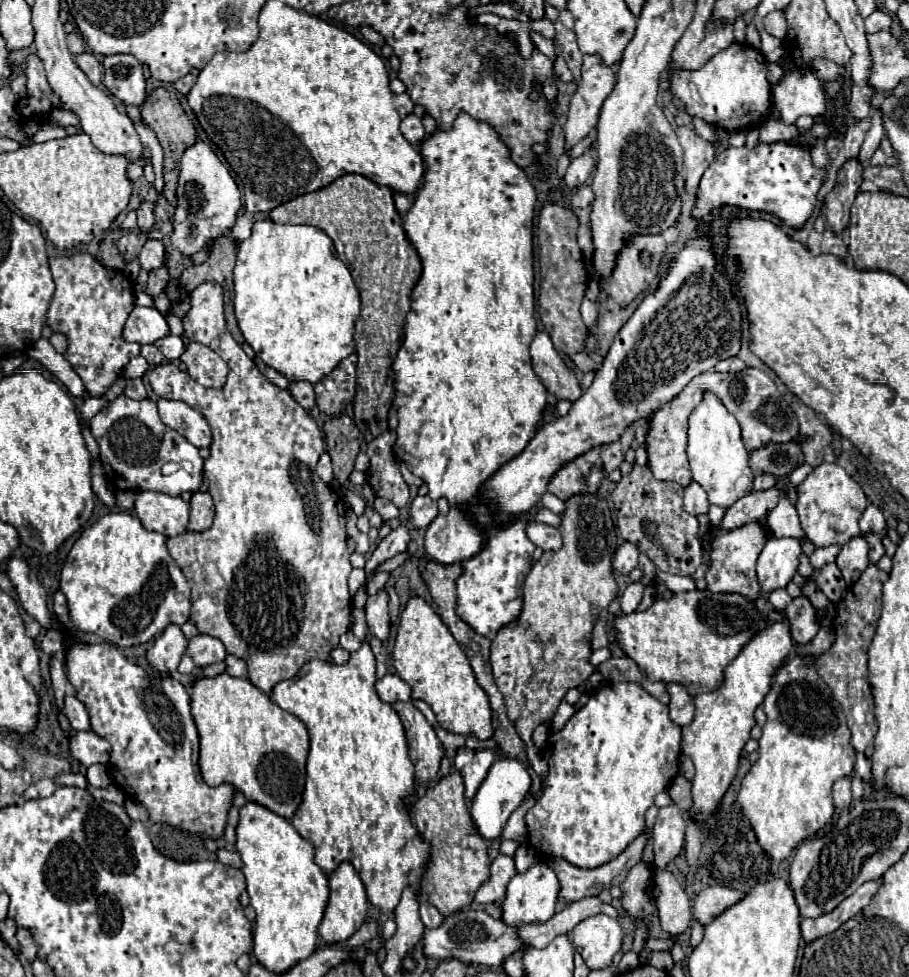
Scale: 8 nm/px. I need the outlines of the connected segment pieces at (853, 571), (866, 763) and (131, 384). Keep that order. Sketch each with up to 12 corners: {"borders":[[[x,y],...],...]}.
{"borders":[[[856,536],[836,558],[846,584],[870,564],[866,540]],[[856,752],[854,772],[872,782],[870,760]],[[142,378],[127,379],[126,392],[132,400],[142,400],[147,392]]]}

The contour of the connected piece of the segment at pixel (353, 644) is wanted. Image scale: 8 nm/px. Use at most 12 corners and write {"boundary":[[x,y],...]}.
{"boundary":[[346,632],[340,636],[340,646],[348,652],[360,648],[360,640]]}

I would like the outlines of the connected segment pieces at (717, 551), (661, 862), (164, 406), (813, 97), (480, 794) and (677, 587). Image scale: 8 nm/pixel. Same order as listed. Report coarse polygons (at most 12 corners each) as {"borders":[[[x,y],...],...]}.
{"borders":[[[760,522],[716,534],[710,592],[760,594],[754,566],[768,532]],[[676,804],[654,824],[654,864],[664,868],[682,852],[686,820]],[[158,400],[160,420],[196,448],[212,432],[200,412],[184,402]],[[812,70],[784,74],[772,100],[786,124],[822,116],[826,94]],[[512,758],[492,764],[470,802],[484,840],[502,834],[532,778]],[[658,572],[656,578],[674,592],[694,590],[692,576],[670,576]]]}

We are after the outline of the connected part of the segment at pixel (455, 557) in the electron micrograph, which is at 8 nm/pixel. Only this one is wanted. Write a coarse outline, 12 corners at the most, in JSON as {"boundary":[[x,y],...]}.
{"boundary":[[450,508],[426,530],[426,558],[464,562],[480,552],[476,522]]}

